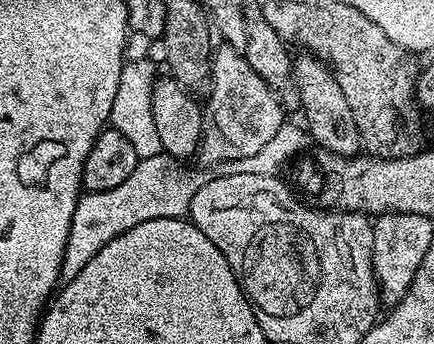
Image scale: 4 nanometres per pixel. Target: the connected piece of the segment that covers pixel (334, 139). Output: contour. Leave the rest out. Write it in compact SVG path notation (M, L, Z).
M301 53L293 60L293 77L297 84L297 102L300 110L305 110L304 126L310 140L318 143L322 152L352 157L362 150L361 134L355 125L355 117L347 106L347 97L339 89L339 81L329 72L329 68L320 59L308 53Z

